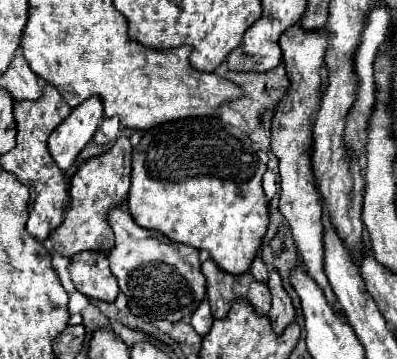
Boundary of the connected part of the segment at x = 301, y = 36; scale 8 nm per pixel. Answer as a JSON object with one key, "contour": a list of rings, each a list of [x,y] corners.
{"contour":[[[298,24],[288,28],[280,36],[280,48],[286,62],[286,72],[290,78],[290,90],[280,100],[272,120],[272,152],[280,162],[280,214],[286,218],[292,230],[292,238],[296,242],[298,254],[304,262],[306,272],[310,278],[322,288],[328,304],[340,312],[336,304],[336,296],[330,288],[330,282],[324,274],[324,224],[322,224],[322,202],[320,194],[314,184],[312,174],[312,122],[320,108],[320,86],[322,86],[322,66],[324,66],[324,52],[326,52],[326,36],[324,32],[308,32],[302,30]]]}

